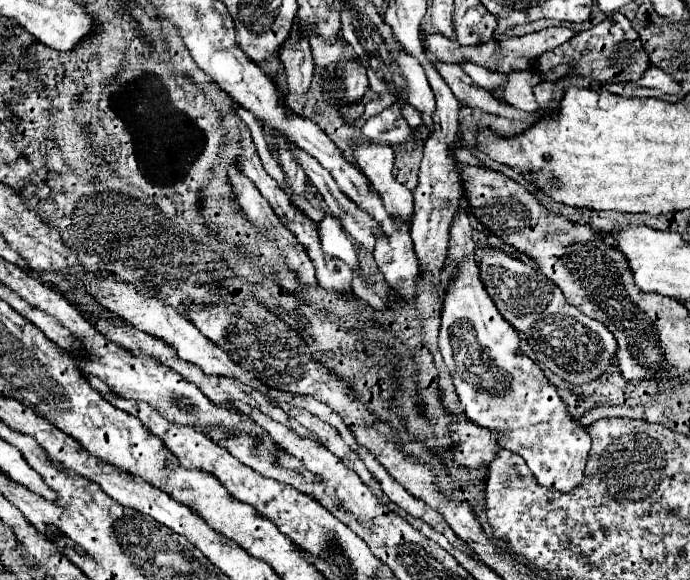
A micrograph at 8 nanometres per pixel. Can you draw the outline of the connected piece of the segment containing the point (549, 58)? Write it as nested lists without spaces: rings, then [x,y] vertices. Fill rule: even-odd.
[[[614,13],[596,27],[576,33],[570,41],[566,41],[562,47],[556,47],[552,51],[546,51],[538,57],[538,71],[546,73],[558,63],[570,63],[574,67],[572,75],[580,77],[592,77],[602,83],[626,83],[626,81],[638,81],[642,73],[648,69],[648,55],[642,49],[642,43],[638,39],[638,33],[632,29],[630,21],[622,13]]]

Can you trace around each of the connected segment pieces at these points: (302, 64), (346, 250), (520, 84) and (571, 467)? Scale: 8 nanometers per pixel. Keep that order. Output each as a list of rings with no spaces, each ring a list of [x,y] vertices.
[[[290,33],[290,39],[282,43],[280,59],[284,63],[286,81],[288,81],[288,89],[282,97],[282,103],[286,103],[290,111],[304,115],[306,93],[314,77],[314,59],[308,41],[304,41],[298,33]]]
[[[328,215],[320,225],[320,239],[322,239],[322,249],[334,257],[340,257],[342,261],[346,261],[348,267],[352,267],[352,271],[358,267],[358,257],[354,251],[352,241],[348,241],[348,237],[342,231],[342,223],[340,219]]]
[[[518,71],[508,75],[502,89],[490,91],[490,93],[494,93],[498,101],[508,101],[512,103],[512,107],[520,107],[520,111],[534,111],[538,103],[532,95],[532,87],[538,81],[542,81],[538,71]]]
[[[458,207],[450,233],[452,243],[458,247],[450,247],[450,259],[458,263],[460,275],[452,281],[446,295],[438,337],[440,353],[468,419],[490,429],[502,449],[524,457],[540,485],[556,491],[572,491],[584,477],[590,435],[568,415],[556,387],[548,383],[542,369],[520,351],[518,333],[504,321],[486,293],[472,257],[476,249],[472,231],[466,211]]]

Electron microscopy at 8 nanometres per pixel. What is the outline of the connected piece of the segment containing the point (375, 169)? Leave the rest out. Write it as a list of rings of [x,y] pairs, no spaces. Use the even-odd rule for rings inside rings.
[[[354,143],[352,155],[356,159],[356,165],[374,185],[374,189],[382,195],[386,211],[394,217],[394,221],[408,223],[414,213],[414,199],[412,193],[390,173],[394,163],[392,147],[380,143]]]

